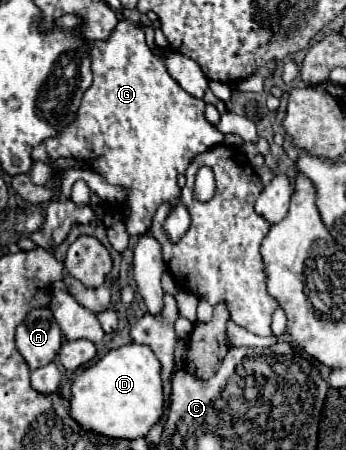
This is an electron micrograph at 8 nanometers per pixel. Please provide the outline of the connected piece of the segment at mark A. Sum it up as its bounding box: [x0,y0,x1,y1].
[16,309,62,369]

